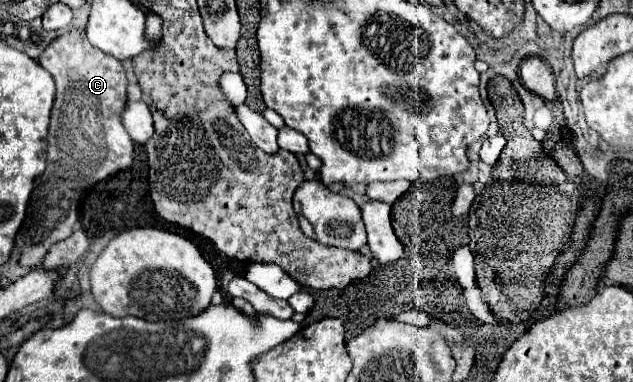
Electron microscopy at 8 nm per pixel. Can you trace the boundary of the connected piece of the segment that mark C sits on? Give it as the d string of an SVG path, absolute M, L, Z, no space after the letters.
M78 28L60 34L38 62L56 82L56 100L48 132L48 168L36 180L28 216L16 236L22 266L40 266L50 246L74 232L78 200L86 188L130 168L134 160L134 142L120 120L128 86L122 62L90 46Z

